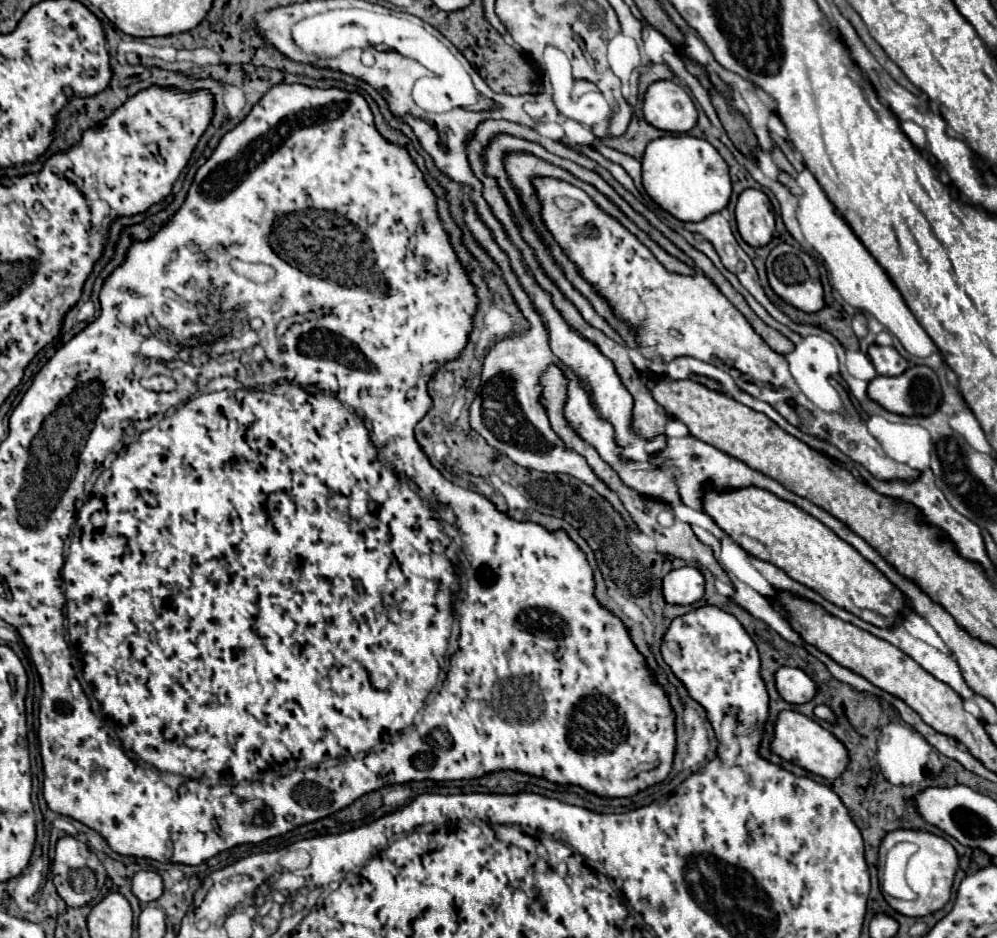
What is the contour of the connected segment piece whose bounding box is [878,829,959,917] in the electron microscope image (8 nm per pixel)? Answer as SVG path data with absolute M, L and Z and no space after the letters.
M896 829L892 833L888 833L884 837L884 843L880 845L880 851L878 851L878 857L880 861L884 861L886 853L900 841L912 841L918 845L918 855L920 855L920 873L914 875L914 891L918 893L918 899L914 901L904 901L904 899L894 899L894 897L886 897L886 901L902 915L908 915L908 917L924 917L924 915L930 915L938 909L942 909L948 899L950 899L950 893L952 893L952 881L954 881L954 875L958 871L959 857L956 853L956 849L940 835L934 835L934 833L928 833L928 831L918 831L918 829Z

